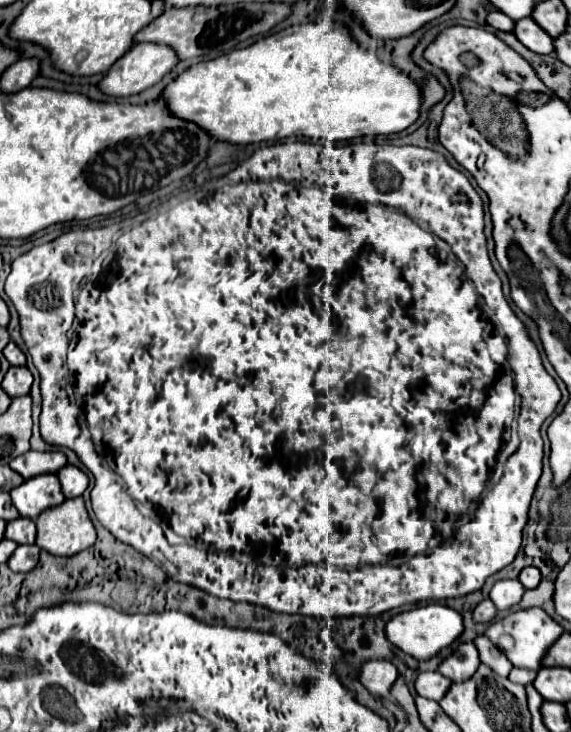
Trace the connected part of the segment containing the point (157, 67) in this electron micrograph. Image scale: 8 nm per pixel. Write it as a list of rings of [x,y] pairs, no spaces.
[[[133,44],[109,70],[107,74],[101,78],[101,82],[97,84],[99,90],[105,96],[115,96],[115,98],[125,98],[125,96],[133,96],[139,94],[141,90],[153,86],[155,82],[159,82],[173,66],[177,64],[177,54],[163,46],[163,44]]]

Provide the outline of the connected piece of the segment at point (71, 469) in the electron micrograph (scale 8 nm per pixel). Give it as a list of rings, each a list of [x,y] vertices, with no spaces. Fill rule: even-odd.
[[[71,464],[63,466],[57,472],[57,478],[61,482],[61,490],[63,490],[65,498],[77,498],[77,496],[81,496],[87,490],[87,484],[89,484],[87,474],[81,472],[77,466],[71,466]]]

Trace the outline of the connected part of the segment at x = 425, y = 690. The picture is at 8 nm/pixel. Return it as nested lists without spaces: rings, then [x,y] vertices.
[[[423,672],[415,680],[417,694],[423,698],[429,698],[429,700],[435,700],[435,702],[439,702],[445,696],[449,686],[451,686],[451,682],[445,676],[441,676],[439,672]]]

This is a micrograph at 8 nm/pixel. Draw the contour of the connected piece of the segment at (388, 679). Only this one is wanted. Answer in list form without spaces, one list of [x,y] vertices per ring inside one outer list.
[[[371,660],[363,664],[359,680],[371,694],[383,696],[389,694],[393,682],[397,680],[397,668],[387,660]]]

